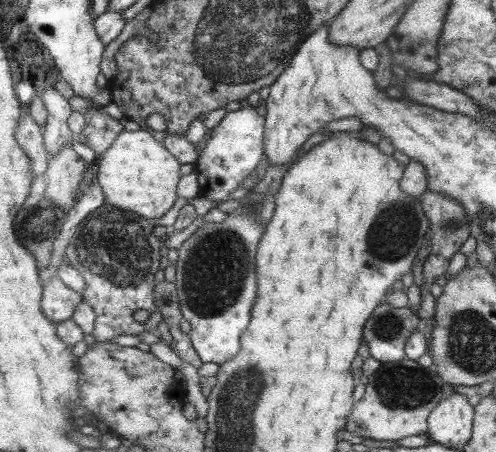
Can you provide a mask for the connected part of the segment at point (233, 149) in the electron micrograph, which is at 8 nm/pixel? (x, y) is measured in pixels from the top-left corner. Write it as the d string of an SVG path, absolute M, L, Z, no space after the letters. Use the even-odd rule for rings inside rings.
M241 106L239 109L224 112L218 124L209 133L203 149L197 152L194 164L197 176L198 197L214 201L227 201L229 194L236 190L259 164L264 143L264 116L259 115L255 106Z

